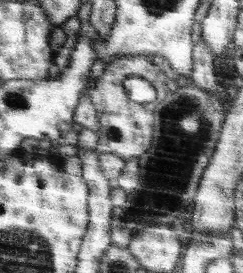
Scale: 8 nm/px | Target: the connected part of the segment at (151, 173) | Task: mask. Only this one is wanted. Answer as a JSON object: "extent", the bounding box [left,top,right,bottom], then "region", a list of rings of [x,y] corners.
{"extent":[112,84,227,247],"region":[[[185,84],[181,90],[170,91],[168,99],[156,110],[155,142],[149,153],[141,157],[141,184],[134,194],[128,195],[124,205],[114,208],[112,231],[113,245],[129,247],[134,236],[149,226],[171,225],[184,217],[187,206],[196,198],[197,184],[204,170],[211,164],[223,128],[223,104],[227,100],[221,94],[207,94],[194,84]]]}

